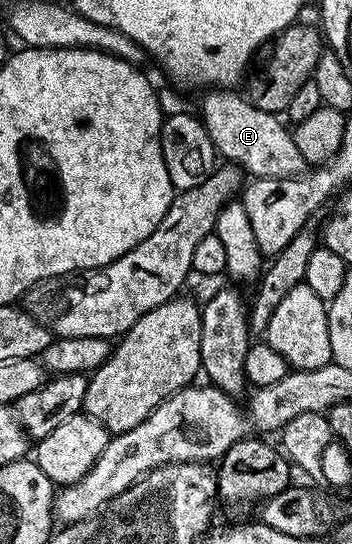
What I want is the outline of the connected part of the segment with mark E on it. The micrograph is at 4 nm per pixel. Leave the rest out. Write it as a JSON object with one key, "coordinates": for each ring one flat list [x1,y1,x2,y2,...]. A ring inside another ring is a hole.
{"coordinates":[[211,87,204,93,207,94,203,102,198,102,197,113,215,145,216,154,224,162,238,165,255,179,297,177,308,168,301,151,297,151,294,132,276,114,253,107,246,96,239,94,238,97,235,91,227,87]]}

